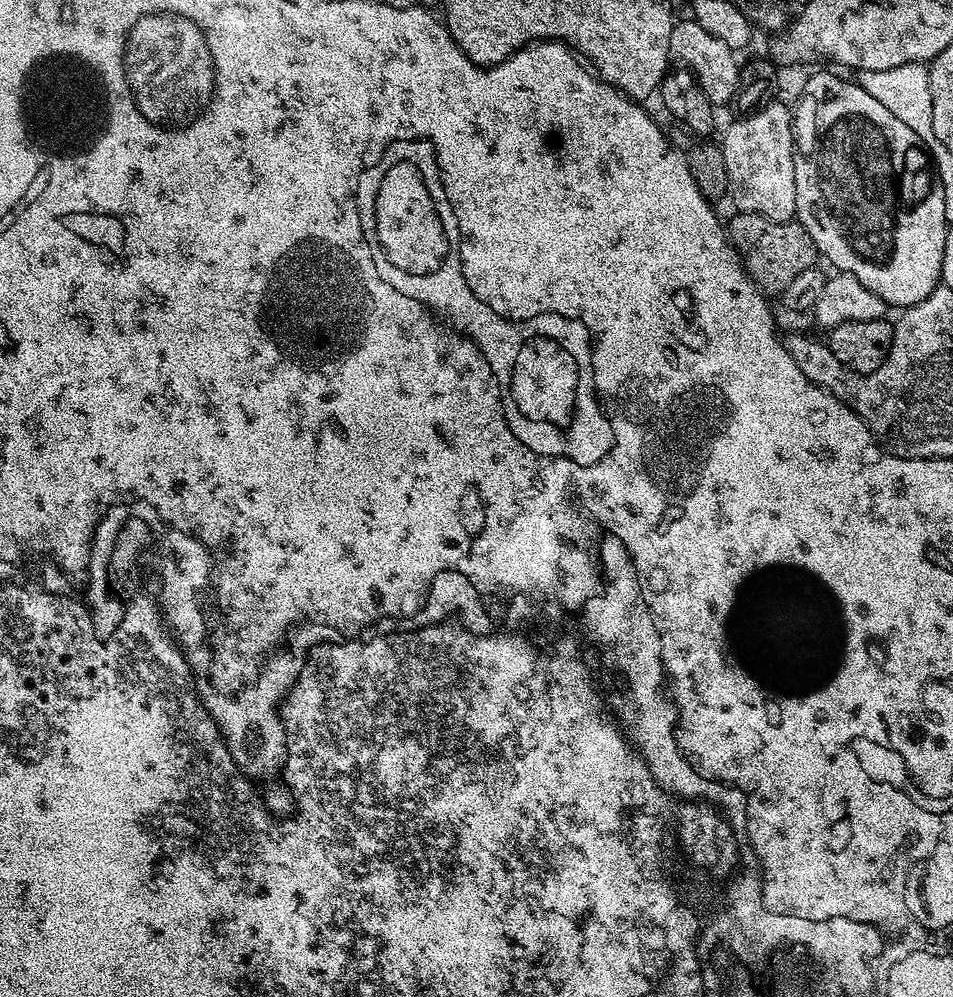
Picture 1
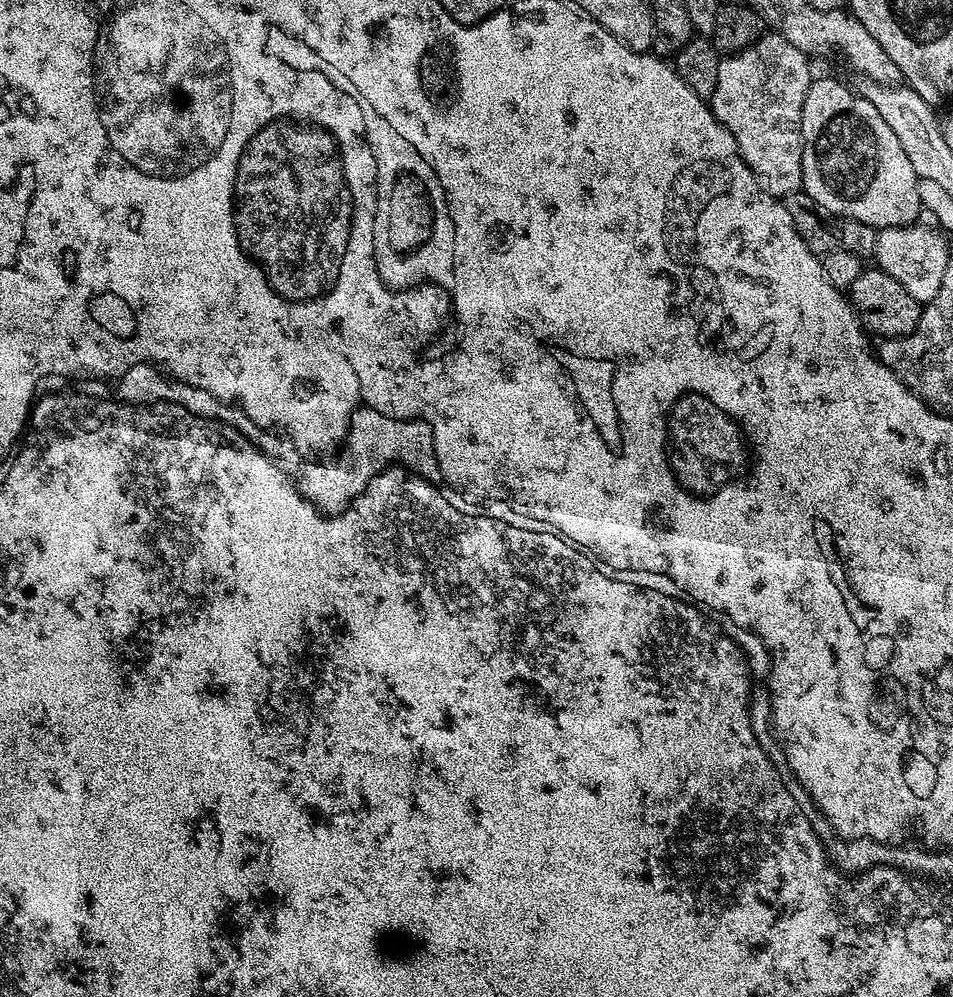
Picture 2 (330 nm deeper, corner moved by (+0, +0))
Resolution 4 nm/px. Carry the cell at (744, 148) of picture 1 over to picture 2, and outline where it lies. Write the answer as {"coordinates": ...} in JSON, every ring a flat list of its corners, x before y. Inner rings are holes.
{"coordinates":[[772,30,769,33,769,36,768,33,761,35,759,40,753,40,739,52,721,59,718,66,718,86,714,86,710,107,717,122,734,138,740,157,746,162,762,190,777,198,787,198,801,191,804,182,800,127,810,83,809,57,779,32]]}

